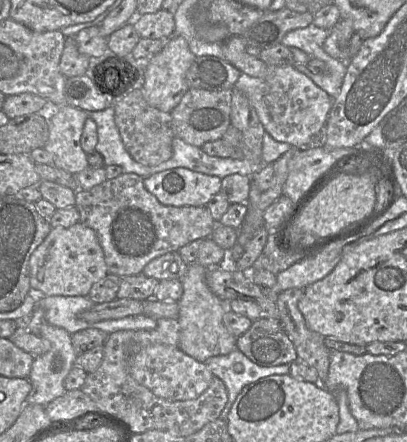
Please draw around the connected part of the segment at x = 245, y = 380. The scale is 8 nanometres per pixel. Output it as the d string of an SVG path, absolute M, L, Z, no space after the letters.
M237 348L227 354L210 357L204 364L226 387L228 402L221 414L224 418L244 386L267 376L290 373L290 364L259 365Z

